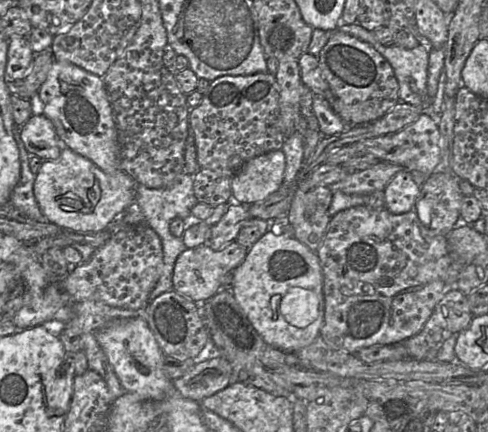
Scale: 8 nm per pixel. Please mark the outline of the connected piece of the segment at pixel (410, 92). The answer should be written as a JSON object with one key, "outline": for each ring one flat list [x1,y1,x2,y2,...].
{"outline":[[358,22,345,24,337,30,350,34,374,47,392,66,399,84,399,100,422,106,426,98,430,45,421,43,412,49,386,46]]}

